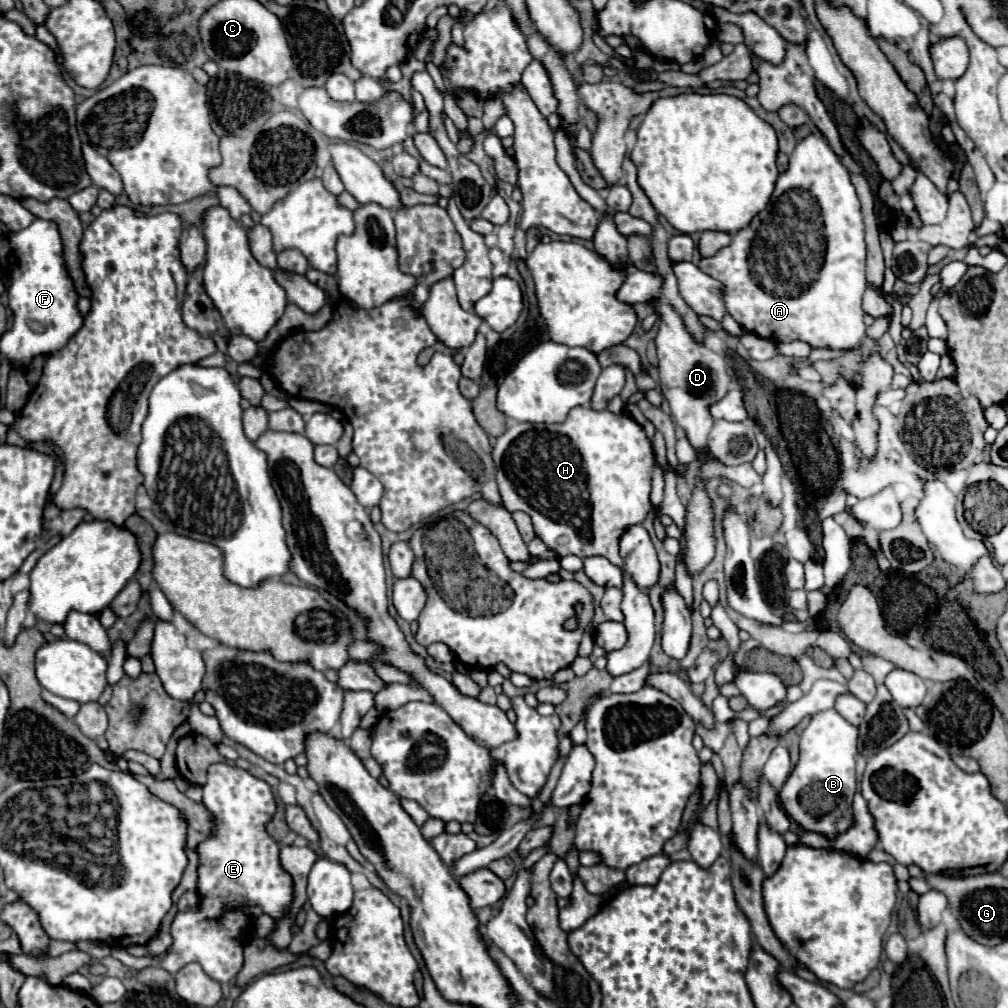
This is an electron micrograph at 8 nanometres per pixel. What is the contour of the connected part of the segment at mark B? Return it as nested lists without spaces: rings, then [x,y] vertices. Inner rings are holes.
[[[837,710],[817,712],[801,734],[801,754],[791,776],[779,790],[779,802],[785,814],[803,830],[835,838],[853,826],[853,796],[857,790],[855,756],[857,726],[849,724]]]

